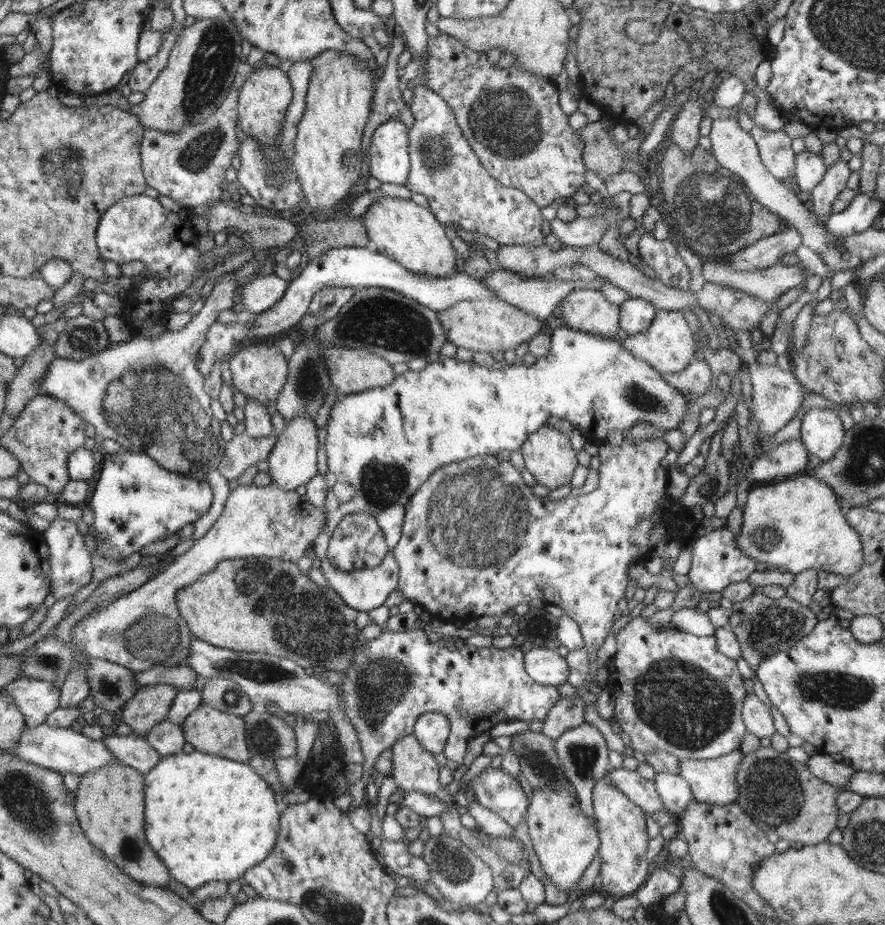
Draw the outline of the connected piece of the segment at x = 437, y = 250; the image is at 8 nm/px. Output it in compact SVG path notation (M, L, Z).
M382 197L374 200L364 215L364 227L372 248L420 275L446 278L456 270L456 250L446 237L445 225L425 207L412 200Z

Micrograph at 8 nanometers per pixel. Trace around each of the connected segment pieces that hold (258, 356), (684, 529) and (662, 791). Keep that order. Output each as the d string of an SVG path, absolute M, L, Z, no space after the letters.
M263 342L242 346L238 352L228 356L226 361L232 375L232 386L246 398L252 398L266 408L277 401L278 394L286 383L288 370L286 355L276 345Z
M662 439L639 441L636 445L630 445L625 440L621 446L611 445L608 442L599 444L597 454L600 460L598 469L599 483L594 492L580 494L579 496L569 494L565 498L553 502L548 497L540 498L534 496L532 487L524 482L522 475L512 466L512 463L509 461L499 461L489 455L474 456L474 458L466 458L466 460L452 462L452 464L442 466L442 468L436 468L434 474L414 492L414 497L406 506L406 515L402 522L402 536L398 544L391 550L391 554L399 566L399 580L396 589L400 590L405 598L413 601L420 611L429 612L430 616L434 619L454 624L461 624L472 618L477 620L485 614L488 616L502 616L514 606L518 606L518 604L527 604L531 600L540 598L545 604L549 603L562 608L564 615L569 616L578 625L580 633L582 633L582 637L584 638L585 651L590 653L598 650L604 644L606 636L611 632L610 628L612 628L616 617L620 614L618 600L624 597L630 566L632 564L644 564L651 558L650 550L652 550L652 541L650 540L650 534L652 534L652 530L655 527L660 526L663 528L663 538L666 541L669 537L677 538L680 542L682 539L684 540L684 544L686 544L685 548L689 549L689 552L692 553L692 573L688 574L688 578L701 593L711 592L720 595L722 590L729 584L748 581L748 576L755 571L756 561L754 558L746 555L736 545L735 534L730 529L716 529L700 534L694 518L686 517L689 515L686 508L671 510L675 502L666 494L669 473L660 464L660 460L666 456L668 449L668 446Z
M664 772L656 773L653 780L662 804L678 819L695 799L690 785L680 775Z

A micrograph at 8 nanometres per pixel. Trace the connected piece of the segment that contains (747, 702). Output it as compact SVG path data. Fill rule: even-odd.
M754 693L745 696L741 717L747 732L754 734L759 739L770 738L774 732L777 732L769 706L760 701Z

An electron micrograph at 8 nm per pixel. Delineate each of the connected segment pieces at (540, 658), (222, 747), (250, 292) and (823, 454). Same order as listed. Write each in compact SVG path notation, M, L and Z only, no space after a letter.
M535 647L524 655L524 669L534 682L546 688L566 685L570 674L566 659L558 650L546 647Z
M200 704L194 712L188 714L181 727L186 742L192 744L198 752L218 755L243 763L248 763L248 760L253 756L248 749L248 745L246 745L246 737L244 736L246 734L246 723L243 717L216 710L210 705Z
M275 274L267 276L255 276L242 286L240 302L244 304L246 311L252 314L260 314L270 310L278 300L282 300L289 282Z
M811 408L802 418L801 442L814 462L830 460L840 450L846 431L839 414L828 408Z

